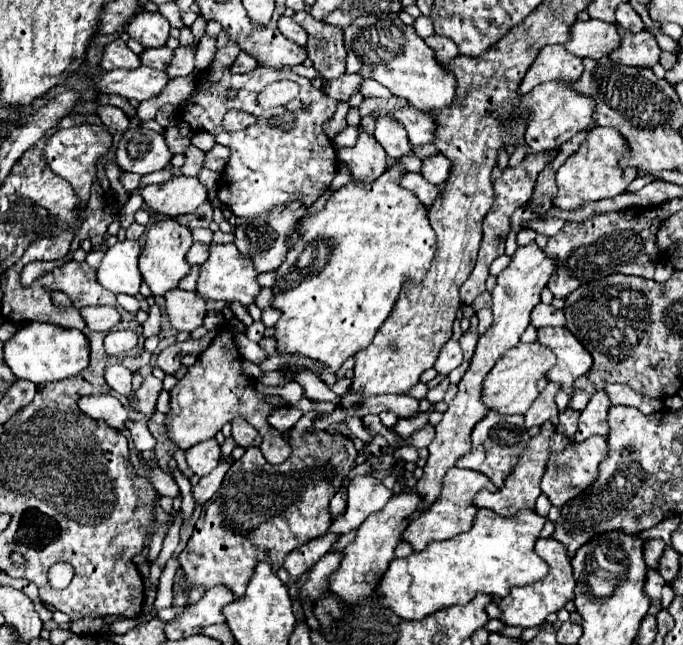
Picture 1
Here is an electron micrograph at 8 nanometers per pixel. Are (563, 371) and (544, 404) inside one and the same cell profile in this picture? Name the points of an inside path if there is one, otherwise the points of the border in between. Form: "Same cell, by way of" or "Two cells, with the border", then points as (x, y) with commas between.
Two cells, with the border (550, 382), (558, 383), (560, 385), (560, 389), (558, 390), (558, 392), (556, 392), (554, 398), (559, 413)

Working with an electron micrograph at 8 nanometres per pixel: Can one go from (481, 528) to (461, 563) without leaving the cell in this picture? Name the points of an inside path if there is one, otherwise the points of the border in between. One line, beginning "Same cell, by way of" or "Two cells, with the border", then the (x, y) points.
Same cell, by way of (471, 552)

